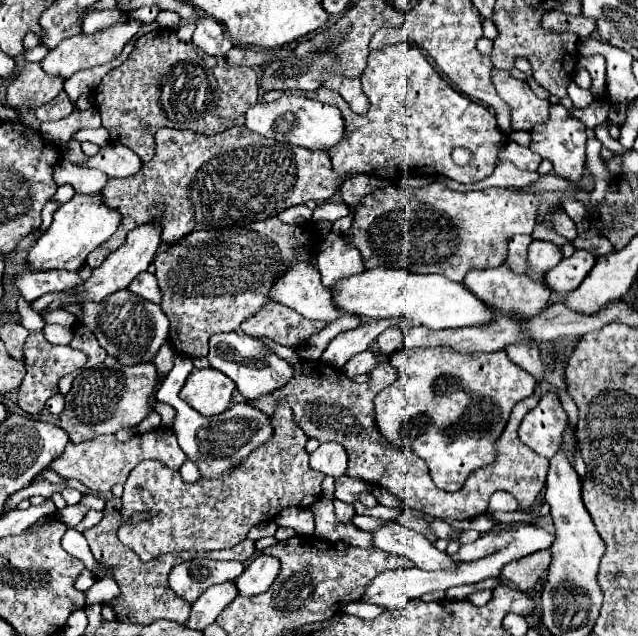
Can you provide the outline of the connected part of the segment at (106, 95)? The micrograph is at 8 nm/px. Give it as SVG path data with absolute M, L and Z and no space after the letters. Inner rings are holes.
M154 29L142 35L130 57L116 69L108 71L100 85L94 89L94 105L102 115L102 125L110 133L112 143L130 147L146 163L156 153L156 131L160 127L190 129L202 135L216 135L230 127L244 125L244 113L258 101L256 71L252 67L236 67L226 57L212 57L194 43L184 43L176 37L174 29Z

